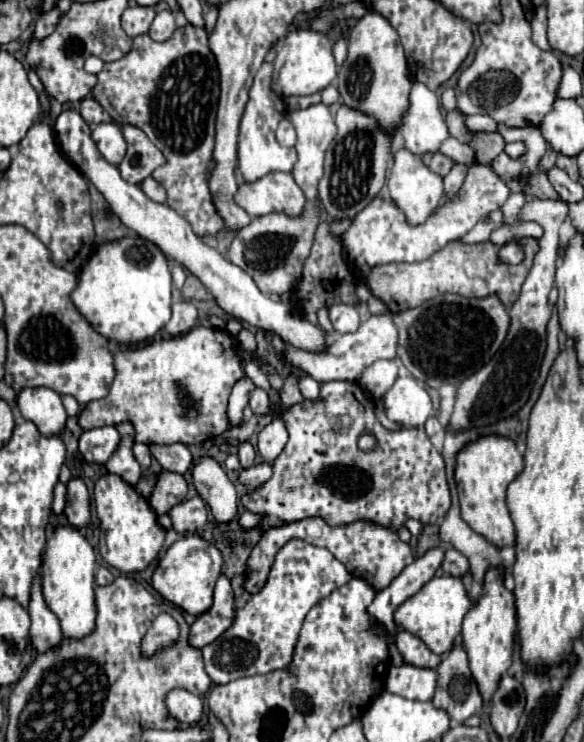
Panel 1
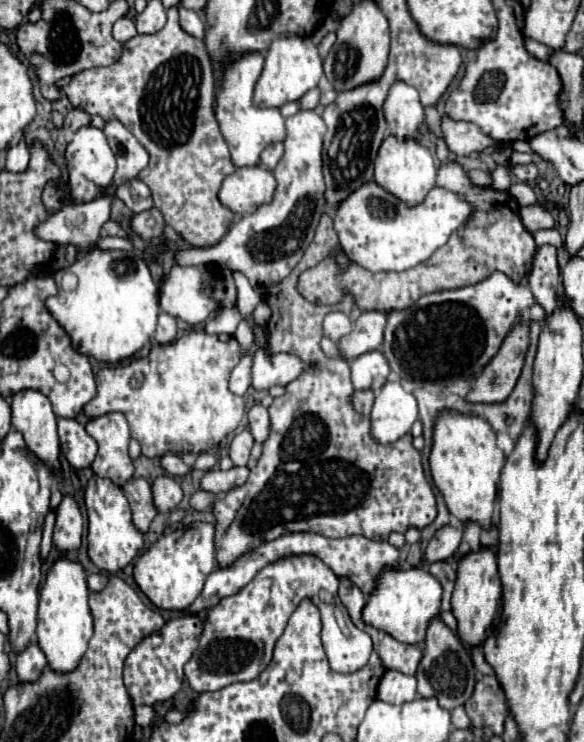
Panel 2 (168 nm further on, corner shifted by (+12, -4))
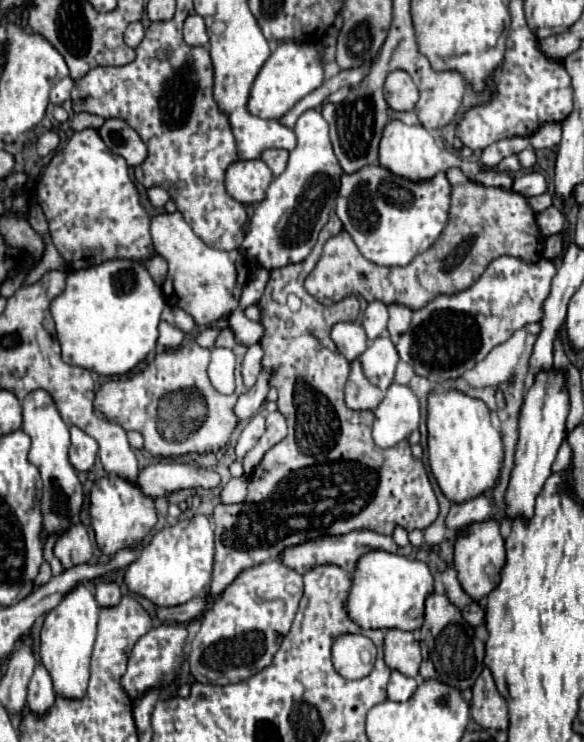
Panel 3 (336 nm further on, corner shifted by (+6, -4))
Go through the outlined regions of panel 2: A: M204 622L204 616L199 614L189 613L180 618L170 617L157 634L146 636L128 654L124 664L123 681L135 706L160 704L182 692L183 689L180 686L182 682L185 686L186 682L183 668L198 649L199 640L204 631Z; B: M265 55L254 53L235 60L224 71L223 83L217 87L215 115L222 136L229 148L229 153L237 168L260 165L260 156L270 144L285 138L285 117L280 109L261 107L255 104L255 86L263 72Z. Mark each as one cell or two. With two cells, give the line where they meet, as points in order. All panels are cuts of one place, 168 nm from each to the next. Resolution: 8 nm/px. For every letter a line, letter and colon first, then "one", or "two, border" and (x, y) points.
A: one
B: one

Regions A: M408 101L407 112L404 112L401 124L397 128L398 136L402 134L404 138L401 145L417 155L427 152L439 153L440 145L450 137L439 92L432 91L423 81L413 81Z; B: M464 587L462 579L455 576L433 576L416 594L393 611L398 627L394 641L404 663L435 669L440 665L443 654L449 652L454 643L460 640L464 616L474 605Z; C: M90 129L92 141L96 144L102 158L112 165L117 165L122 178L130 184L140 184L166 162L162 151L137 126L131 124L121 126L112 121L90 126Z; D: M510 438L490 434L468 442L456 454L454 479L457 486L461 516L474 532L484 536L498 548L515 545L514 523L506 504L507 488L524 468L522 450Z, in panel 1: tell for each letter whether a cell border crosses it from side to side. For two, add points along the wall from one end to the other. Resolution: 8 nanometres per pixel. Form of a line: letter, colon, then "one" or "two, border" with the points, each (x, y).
A: one
B: two, border (398, 629), (405, 629), (418, 636), (429, 649), (441, 656)
C: two, border (122, 126), (126, 150), (119, 165)
D: one

